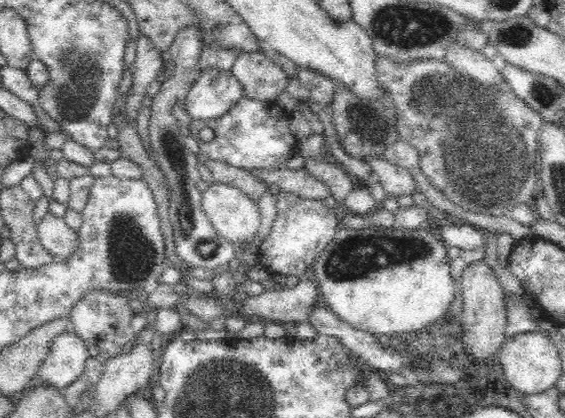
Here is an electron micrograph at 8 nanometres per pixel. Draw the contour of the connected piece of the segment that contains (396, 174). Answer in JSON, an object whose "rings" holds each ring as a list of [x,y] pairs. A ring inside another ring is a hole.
{"rings":[[[368,157],[363,159],[377,176],[386,194],[397,196],[411,196],[417,190],[417,182],[409,174],[409,170],[397,167],[385,161],[383,157]]]}

